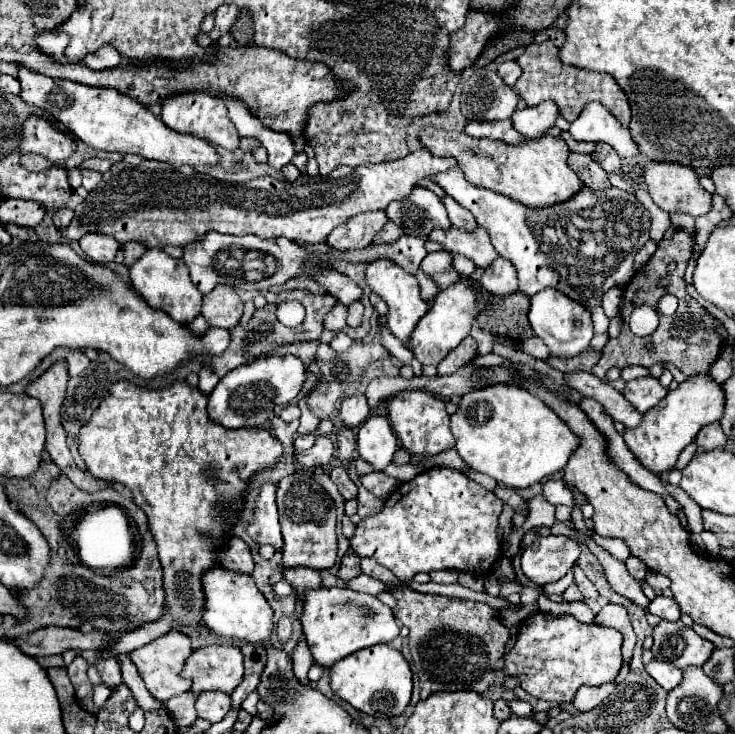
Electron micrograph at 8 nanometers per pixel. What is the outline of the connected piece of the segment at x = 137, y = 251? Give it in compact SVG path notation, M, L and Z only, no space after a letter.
M128 242L128 244L122 246L122 250L124 250L124 256L126 256L126 258L124 258L124 264L126 264L126 266L132 266L132 264L142 256L142 254L146 254L148 248L146 248L144 244Z

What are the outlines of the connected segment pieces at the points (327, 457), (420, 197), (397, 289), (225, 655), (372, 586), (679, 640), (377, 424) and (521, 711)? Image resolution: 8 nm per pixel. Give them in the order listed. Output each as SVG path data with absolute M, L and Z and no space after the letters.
M318 436L316 444L304 452L296 452L296 462L302 466L326 466L334 456L334 444L328 436Z
M414 188L412 194L402 202L392 202L386 208L386 214L392 222L404 228L404 234L428 236L434 228L450 228L450 218L442 200L428 188Z
M372 260L370 264L366 264L366 284L372 292L376 292L388 304L386 318L388 318L390 332L400 342L408 342L416 322L428 312L428 304L420 298L418 280L414 276L406 274L402 268L398 268L398 264L394 264L392 260Z
M214 644L190 654L182 668L182 678L190 678L192 692L220 690L230 694L242 680L242 652L232 644Z
M360 574L360 576L352 578L352 580L348 580L348 588L378 596L378 594L382 594L382 592L390 592L390 588L394 588L394 586L386 586L386 584L382 584L382 580L374 580L372 576Z
M662 620L654 628L652 636L654 658L674 664L680 670L686 670L690 666L702 666L714 650L712 642L700 638L692 628L686 628L680 620L676 622Z
M370 416L358 428L356 444L358 456L376 472L384 472L384 468L392 462L398 440L392 436L390 422L384 416Z
M512 700L510 704L510 710L512 710L512 714L514 716L520 716L520 718L530 718L532 714L534 714L534 710L532 710L532 706L528 704L528 702L524 702L524 700Z

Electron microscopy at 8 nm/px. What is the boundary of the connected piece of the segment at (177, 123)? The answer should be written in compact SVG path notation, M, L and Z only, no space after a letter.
M186 92L186 94L178 94L162 102L162 122L178 132L200 136L226 150L238 150L238 144L240 144L240 136L230 122L226 104L204 92Z

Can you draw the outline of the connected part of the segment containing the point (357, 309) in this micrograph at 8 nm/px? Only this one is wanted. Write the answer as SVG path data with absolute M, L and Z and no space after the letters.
M356 300L348 306L348 326L358 326L362 320L362 304Z

